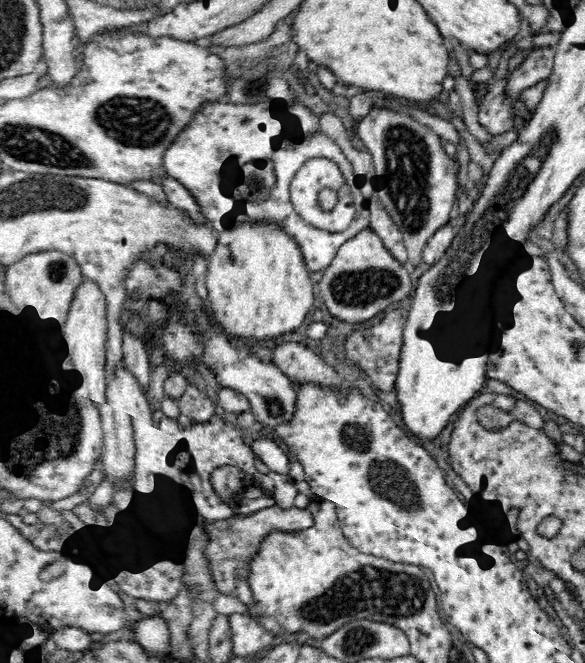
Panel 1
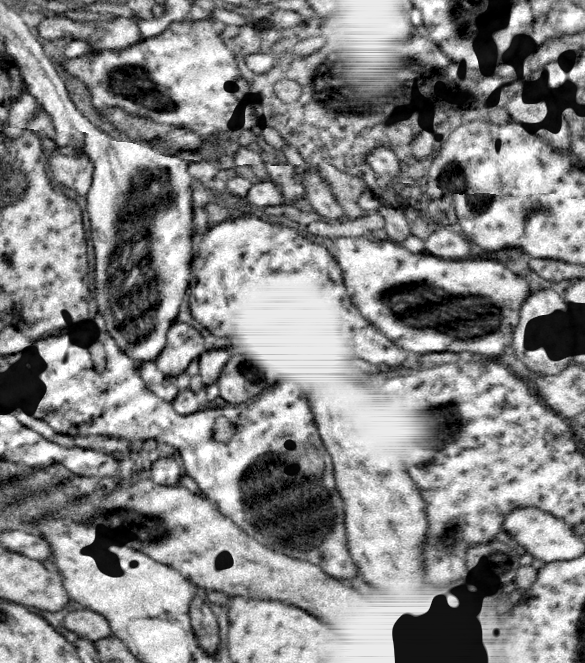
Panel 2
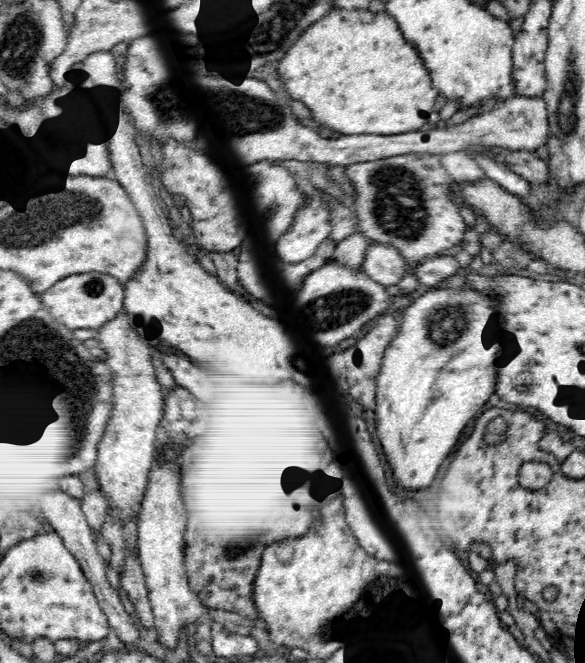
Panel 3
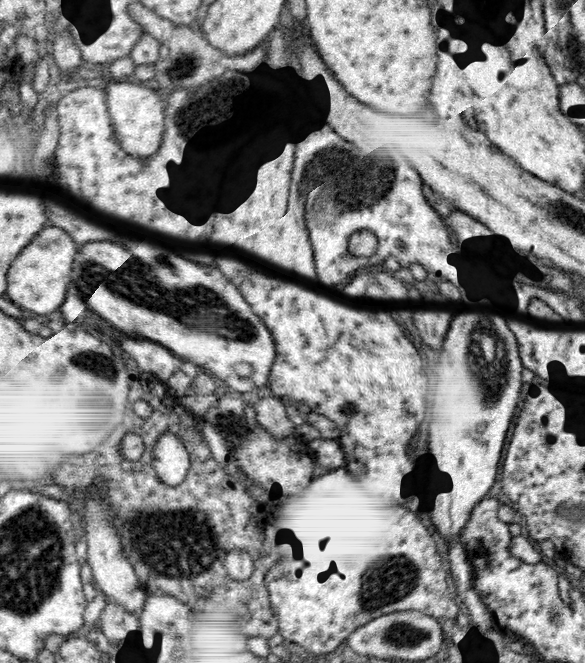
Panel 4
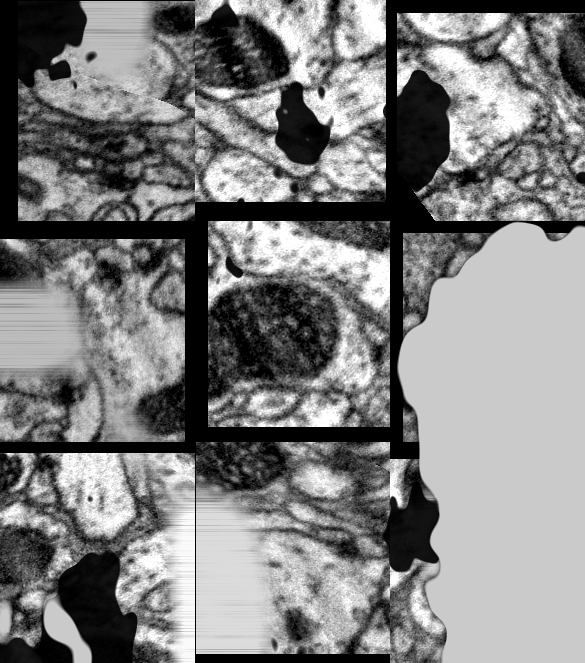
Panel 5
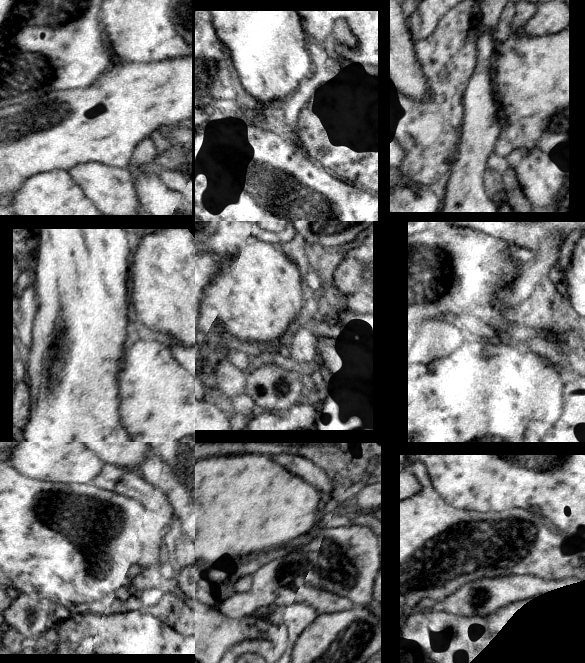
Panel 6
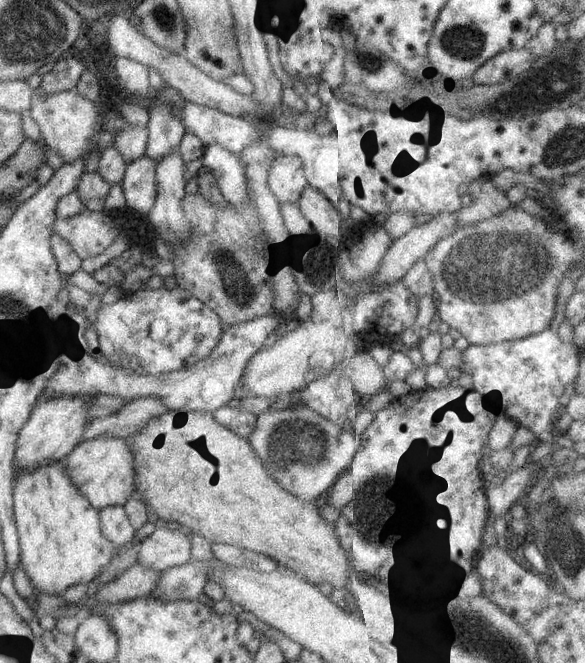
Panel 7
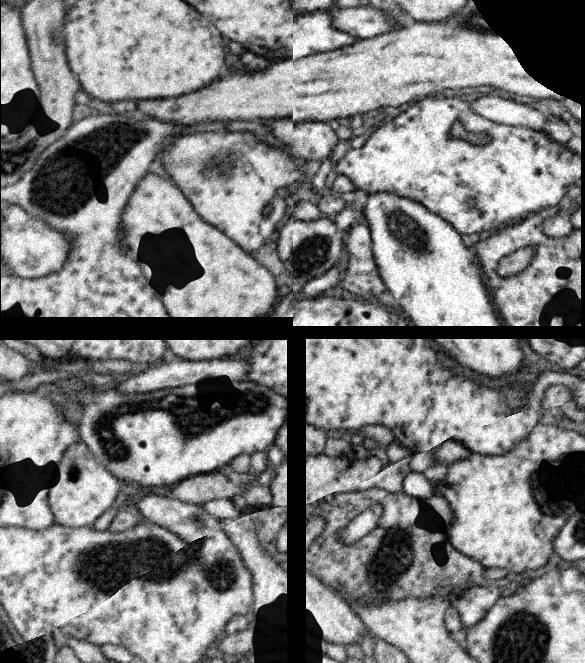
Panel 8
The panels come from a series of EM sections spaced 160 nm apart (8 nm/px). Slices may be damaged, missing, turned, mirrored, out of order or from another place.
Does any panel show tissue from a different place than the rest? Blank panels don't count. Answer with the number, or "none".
7

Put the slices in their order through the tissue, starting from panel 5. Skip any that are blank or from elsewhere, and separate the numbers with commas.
5, 6, 1, 3, 8, 4, 2

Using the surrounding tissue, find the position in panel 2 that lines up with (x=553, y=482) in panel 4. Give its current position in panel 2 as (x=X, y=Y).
(x=30, y=217)

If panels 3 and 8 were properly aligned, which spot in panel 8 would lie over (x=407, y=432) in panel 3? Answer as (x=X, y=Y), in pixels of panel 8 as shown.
(x=435, y=296)

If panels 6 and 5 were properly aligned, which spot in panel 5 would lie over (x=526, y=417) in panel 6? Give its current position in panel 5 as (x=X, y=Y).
(x=331, y=593)

